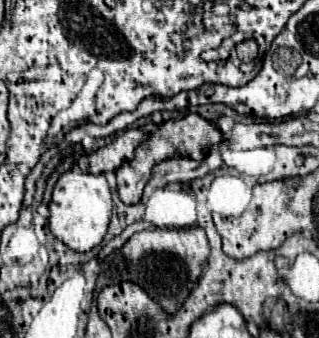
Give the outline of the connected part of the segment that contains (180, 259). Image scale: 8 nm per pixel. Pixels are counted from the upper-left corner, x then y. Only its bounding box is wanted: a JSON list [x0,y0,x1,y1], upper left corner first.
[122,226,210,314]

